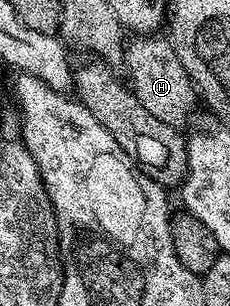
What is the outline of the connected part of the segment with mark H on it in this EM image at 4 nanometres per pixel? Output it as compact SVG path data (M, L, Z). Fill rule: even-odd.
M137 36L132 40L130 46L128 43L124 47L123 67L129 73L127 82L133 95L147 112L151 112L151 116L155 116L155 120L163 120L169 126L181 124L193 106L193 98L195 102L195 87L173 51L173 43L165 36Z

